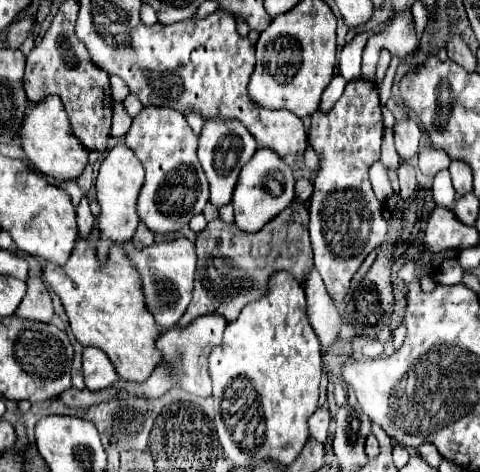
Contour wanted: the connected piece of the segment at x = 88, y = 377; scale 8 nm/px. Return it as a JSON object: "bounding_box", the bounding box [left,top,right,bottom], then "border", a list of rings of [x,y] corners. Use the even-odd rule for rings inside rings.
{"bounding_box":[82,347,118,391],"border":[[[86,347],[82,365],[84,365],[84,369],[82,369],[84,371],[84,381],[86,381],[86,387],[90,391],[102,391],[118,379],[118,373],[114,371],[114,365],[108,361],[108,357],[104,357],[102,349]]]}

